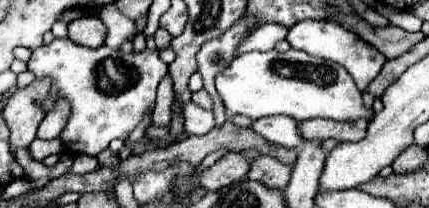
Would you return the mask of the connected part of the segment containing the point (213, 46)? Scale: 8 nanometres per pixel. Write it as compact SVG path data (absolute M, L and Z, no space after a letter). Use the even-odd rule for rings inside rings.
M249 18L237 20L223 36L205 42L197 54L197 64L199 64L199 72L203 76L203 82L205 82L205 90L211 94L211 98L215 102L213 112L215 112L217 126L221 126L227 120L227 116L225 116L225 108L223 108L223 104L215 92L213 78L221 70L225 70L229 66L229 62L235 58L235 48L247 36L247 30L251 26L253 26L253 22Z

